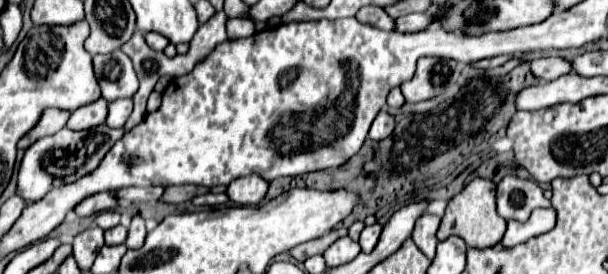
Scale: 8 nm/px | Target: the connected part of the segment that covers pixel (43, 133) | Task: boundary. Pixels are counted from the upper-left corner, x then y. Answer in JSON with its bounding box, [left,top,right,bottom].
[19,109,69,151]

